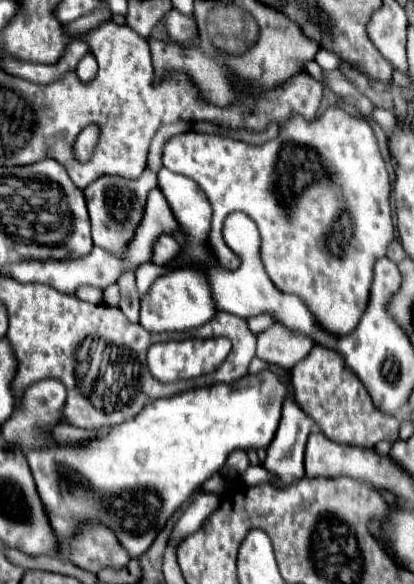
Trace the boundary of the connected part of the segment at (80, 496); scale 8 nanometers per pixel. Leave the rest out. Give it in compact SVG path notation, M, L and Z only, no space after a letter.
M263 369L261 373L249 375L249 379L243 377L231 385L207 385L169 399L157 399L155 403L149 403L135 419L107 429L101 439L81 445L29 451L27 463L55 537L67 543L71 535L75 535L79 523L85 519L99 519L103 525L115 531L133 559L141 557L177 507L189 499L189 495L199 489L205 479L219 473L233 451L261 449L271 443L287 395L289 389L283 387L275 373Z

